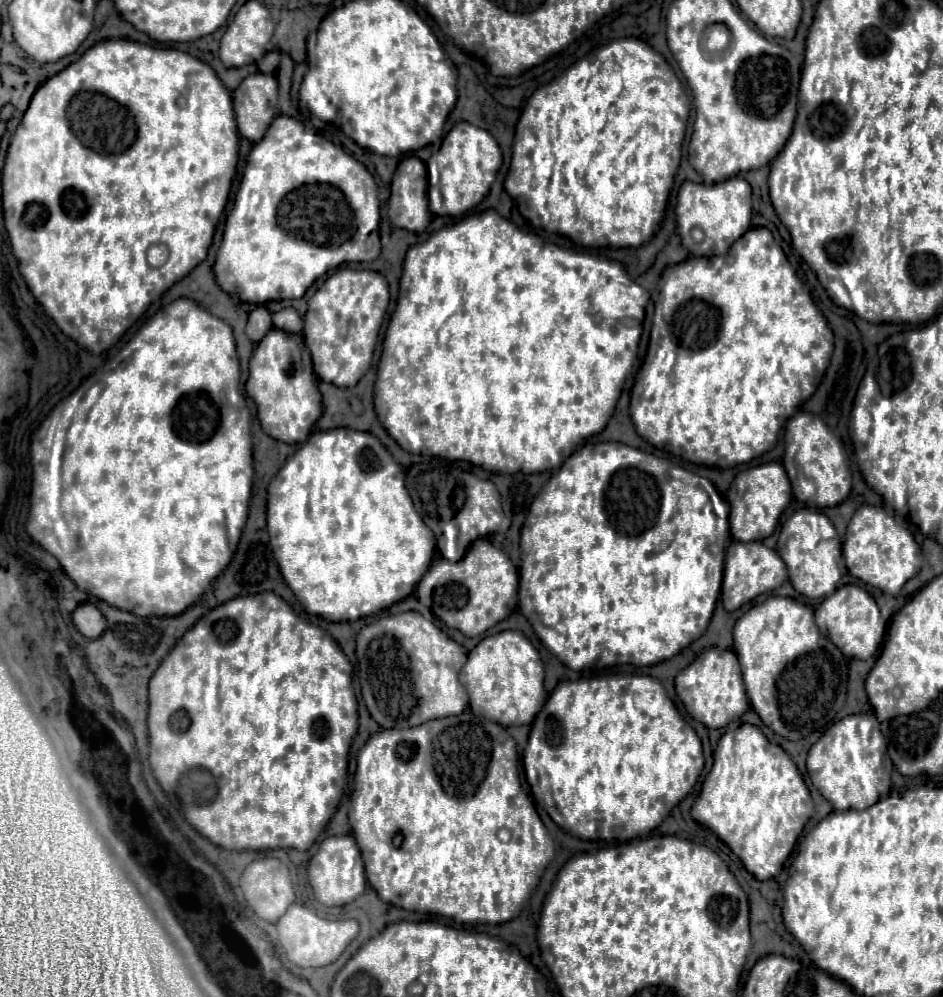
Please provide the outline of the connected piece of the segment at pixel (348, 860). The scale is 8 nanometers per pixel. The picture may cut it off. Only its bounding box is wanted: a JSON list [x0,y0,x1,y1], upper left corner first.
[308,836,366,906]

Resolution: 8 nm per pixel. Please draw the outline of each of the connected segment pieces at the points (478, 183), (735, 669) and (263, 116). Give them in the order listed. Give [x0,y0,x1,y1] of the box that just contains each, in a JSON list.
[[428,122,502,216],[676,646,748,728],[234,72,278,142]]

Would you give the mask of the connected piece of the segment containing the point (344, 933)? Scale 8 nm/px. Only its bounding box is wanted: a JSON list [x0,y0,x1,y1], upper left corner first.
[276,904,358,968]

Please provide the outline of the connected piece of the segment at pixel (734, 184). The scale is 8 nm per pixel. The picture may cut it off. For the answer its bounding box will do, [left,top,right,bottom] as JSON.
[676,178,752,256]

